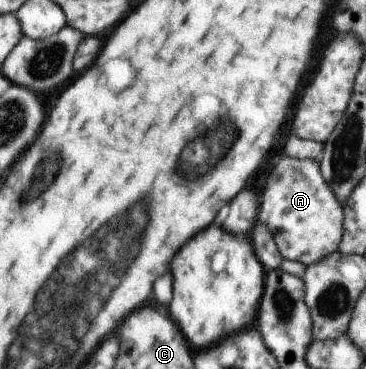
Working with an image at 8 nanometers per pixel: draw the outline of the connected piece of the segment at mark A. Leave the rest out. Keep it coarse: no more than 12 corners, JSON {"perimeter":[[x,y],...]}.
{"perimeter":[[282,157],[257,221],[283,259],[332,255],[343,205],[318,162]]}

